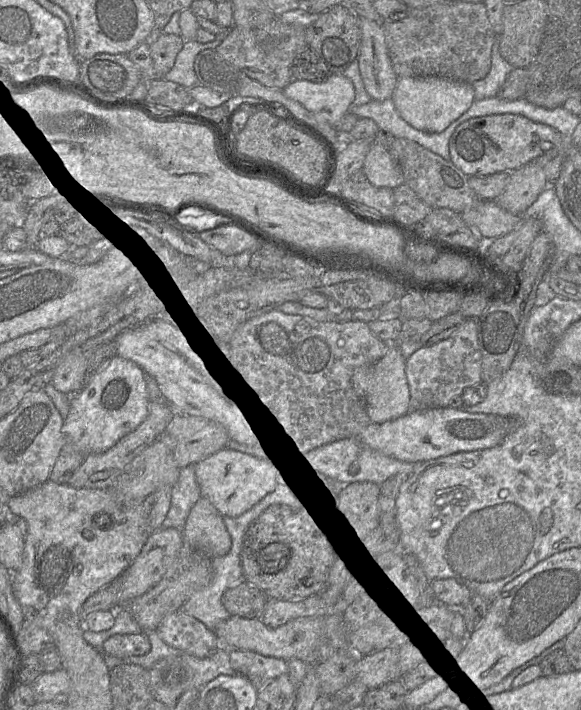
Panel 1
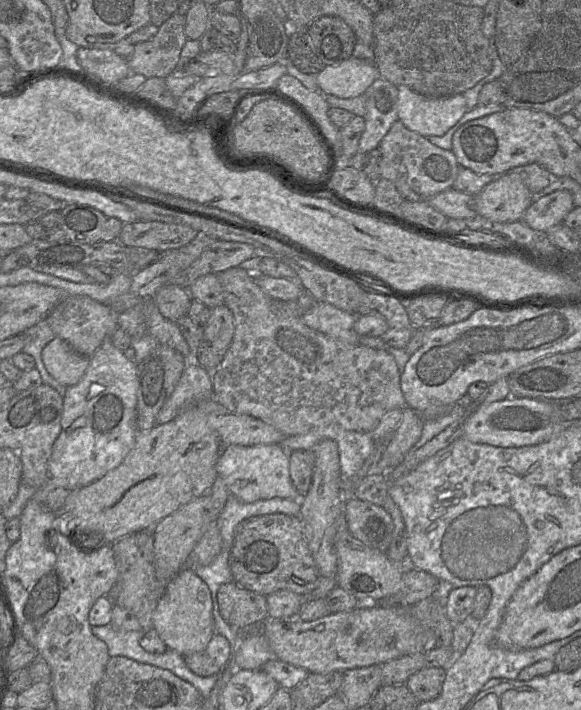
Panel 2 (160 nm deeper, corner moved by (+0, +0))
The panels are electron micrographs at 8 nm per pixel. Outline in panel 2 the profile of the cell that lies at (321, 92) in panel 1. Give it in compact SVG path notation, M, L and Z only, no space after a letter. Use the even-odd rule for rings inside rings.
M351 56L338 65L325 66L316 80L322 94L353 98L364 94L378 76L375 63Z

